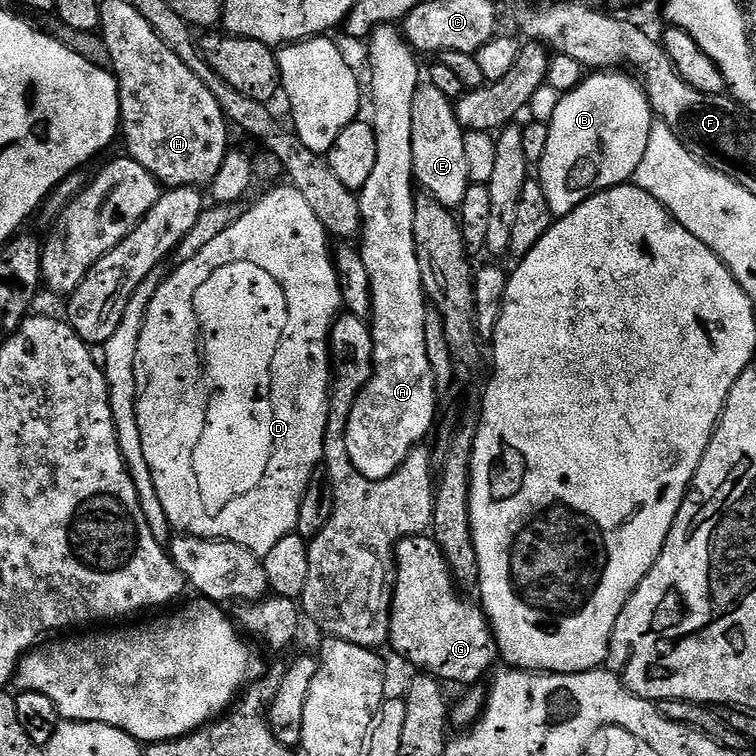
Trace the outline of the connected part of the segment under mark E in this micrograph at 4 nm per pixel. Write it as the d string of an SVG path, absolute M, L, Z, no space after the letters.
M431 82L425 83L416 89L414 94L414 177L415 183L420 184L427 195L433 196L442 206L456 210L466 198L469 186L468 159L466 158L466 142L464 141L465 128L458 122L456 106L449 96L442 94Z

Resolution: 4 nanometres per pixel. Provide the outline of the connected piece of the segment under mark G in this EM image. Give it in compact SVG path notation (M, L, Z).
M431 535L407 536L405 540L400 540L396 544L396 589L392 595L390 648L398 655L405 656L416 670L434 676L441 682L449 685L479 685L476 683L498 664L496 635L492 632L488 617L484 615L483 607L479 603L471 604L468 600L471 599L465 598L456 587L450 566L438 542L433 540Z

